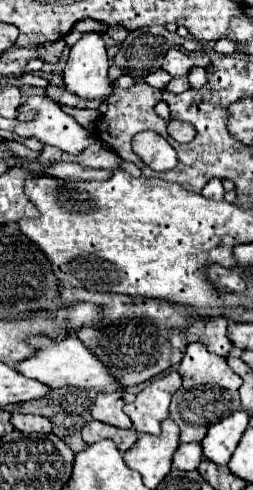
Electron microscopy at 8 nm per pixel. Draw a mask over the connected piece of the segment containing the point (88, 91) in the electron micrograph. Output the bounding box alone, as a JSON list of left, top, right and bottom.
[63,32,111,98]

